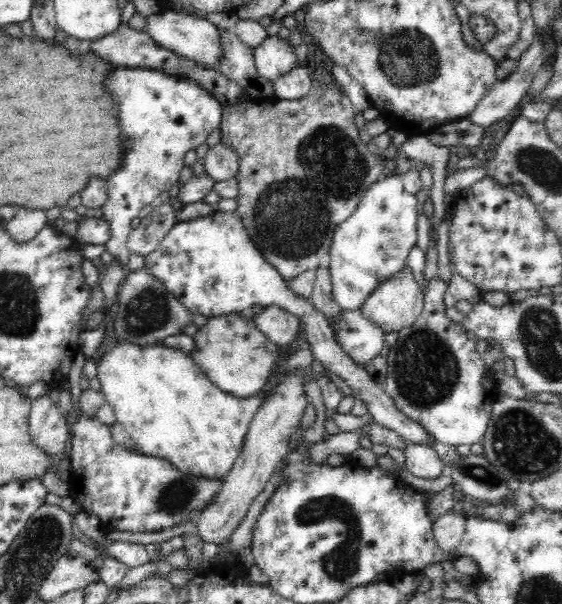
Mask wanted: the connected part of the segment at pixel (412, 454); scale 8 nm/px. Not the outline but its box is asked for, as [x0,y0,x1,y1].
[405,444,445,480]

